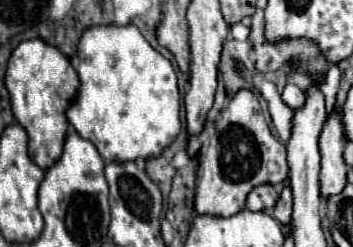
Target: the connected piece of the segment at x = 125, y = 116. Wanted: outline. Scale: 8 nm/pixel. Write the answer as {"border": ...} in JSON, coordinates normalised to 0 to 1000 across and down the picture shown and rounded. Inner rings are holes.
{"border":[[[382,97],[241,113],[218,227],[229,348],[190,445],[190,478],[218,543],[263,575],[297,656],[450,632],[513,526],[513,389],[484,251],[428,194]]]}

